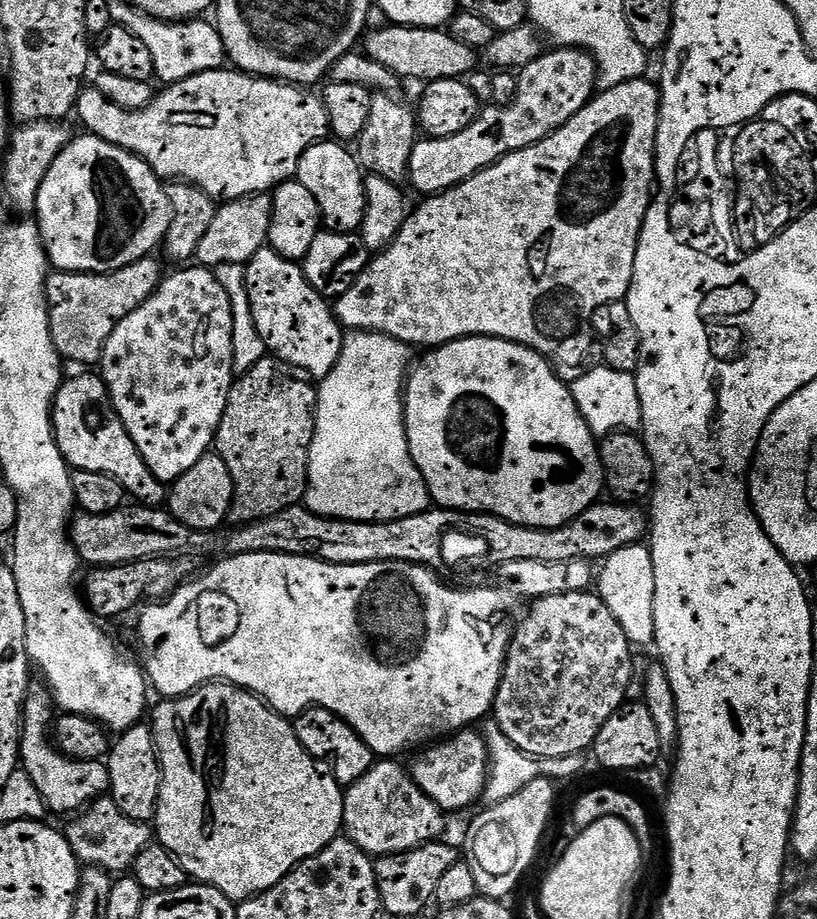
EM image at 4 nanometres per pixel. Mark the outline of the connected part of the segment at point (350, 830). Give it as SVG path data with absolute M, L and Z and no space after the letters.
M380 758L373 763L370 770L366 770L366 774L362 774L362 778L358 778L358 782L347 785L344 794L344 826L343 831L346 833L347 839L353 840L356 845L361 848L362 851L368 853L369 856L373 858L379 858L381 856L397 856L403 852L409 852L415 848L420 848L423 844L431 844L433 842L439 841L440 836L444 832L444 820L446 820L446 814L443 812L438 805L435 804L430 798L426 798L426 794L422 794L422 790L418 790L418 786L414 782L411 771L407 767L404 768L392 758Z

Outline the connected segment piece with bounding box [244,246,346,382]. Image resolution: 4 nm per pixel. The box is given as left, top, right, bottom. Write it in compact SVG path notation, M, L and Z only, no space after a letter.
M270 247L260 248L258 254L254 254L254 258L248 261L244 273L246 294L250 298L250 310L254 314L254 326L261 334L267 351L283 364L289 364L291 368L307 374L313 381L323 380L330 374L330 370L334 370L342 354L346 335L345 329L336 319L333 305L320 296L318 290L314 290L314 286L310 286L303 267L297 261L282 258Z

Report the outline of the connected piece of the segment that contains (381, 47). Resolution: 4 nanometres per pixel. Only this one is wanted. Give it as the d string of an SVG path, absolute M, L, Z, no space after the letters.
M405 24L377 28L367 33L362 51L365 56L374 58L374 62L382 62L386 70L390 70L405 81L427 82L442 78L459 80L467 77L468 73L477 71L478 68L477 49L462 46L462 42L458 42L458 38L454 38L451 31L438 28L411 28Z

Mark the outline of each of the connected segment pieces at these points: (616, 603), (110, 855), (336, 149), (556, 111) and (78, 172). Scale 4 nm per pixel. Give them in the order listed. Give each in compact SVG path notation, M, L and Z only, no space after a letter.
M647 543L622 546L622 550L614 550L614 554L604 557L598 568L598 595L610 614L618 618L618 626L622 626L633 646L651 645L655 641L654 558Z
M106 794L97 797L82 815L73 820L75 821L65 826L64 833L76 859L83 865L104 868L113 874L127 871L138 854L142 854L142 850L154 840L153 829L145 821L127 818L118 809L117 803Z
M332 138L311 144L302 154L295 175L295 179L306 186L310 194L314 194L314 202L318 202L320 207L323 227L330 232L356 232L366 210L365 173L359 159L344 148L347 147L343 143Z
M556 46L519 69L516 81L518 90L510 103L485 107L482 118L470 122L466 130L450 134L450 138L417 139L410 154L407 183L413 184L421 197L438 196L466 182L483 168L498 163L511 152L536 144L551 132L557 132L597 95L598 65L585 49Z
M83 134L73 139L62 150L62 154L54 160L54 166L46 174L42 186L38 190L36 207L34 209L35 223L40 225L40 240L44 244L44 253L48 256L48 263L53 269L62 272L113 272L119 268L130 266L134 262L151 257L152 252L161 247L164 242L166 230L170 230L170 218L172 217L172 199L168 197L165 181L157 176L156 171L142 158L138 158L133 152L122 150L110 142L100 140L91 134Z

